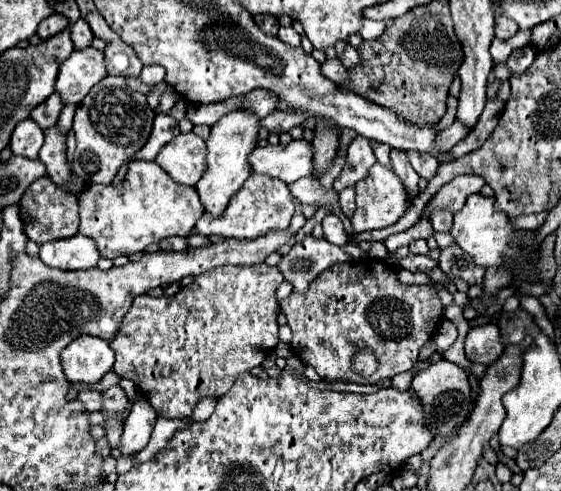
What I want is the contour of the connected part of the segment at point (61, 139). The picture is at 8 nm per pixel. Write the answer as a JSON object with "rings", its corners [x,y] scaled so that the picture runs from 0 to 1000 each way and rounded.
{"rings":[[[91,259],[80,267],[80,291],[70,308],[70,324],[80,332],[84,356],[98,377],[123,393],[134,393],[130,352],[116,324],[116,303],[116,275],[109,275],[102,259]]]}

